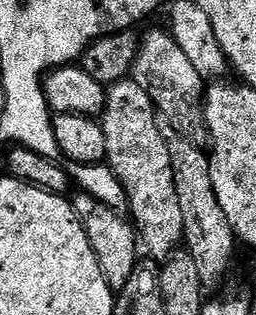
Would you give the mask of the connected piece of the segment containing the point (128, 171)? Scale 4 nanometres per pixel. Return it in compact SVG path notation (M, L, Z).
M132 78L123 79L108 88L99 122L107 137L105 158L126 190L127 211L137 229L140 246L144 250L146 247L152 258L164 261L182 246L185 226L175 189L175 173L171 169L169 141L166 132L161 132L157 109L138 83Z

